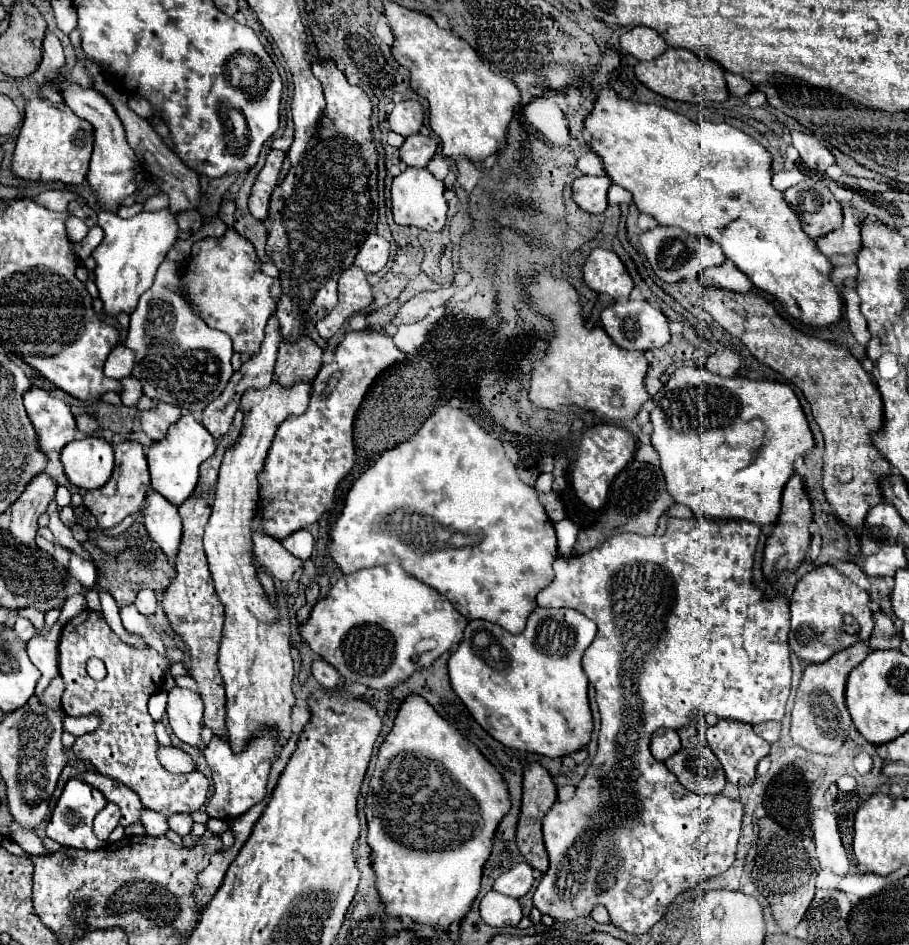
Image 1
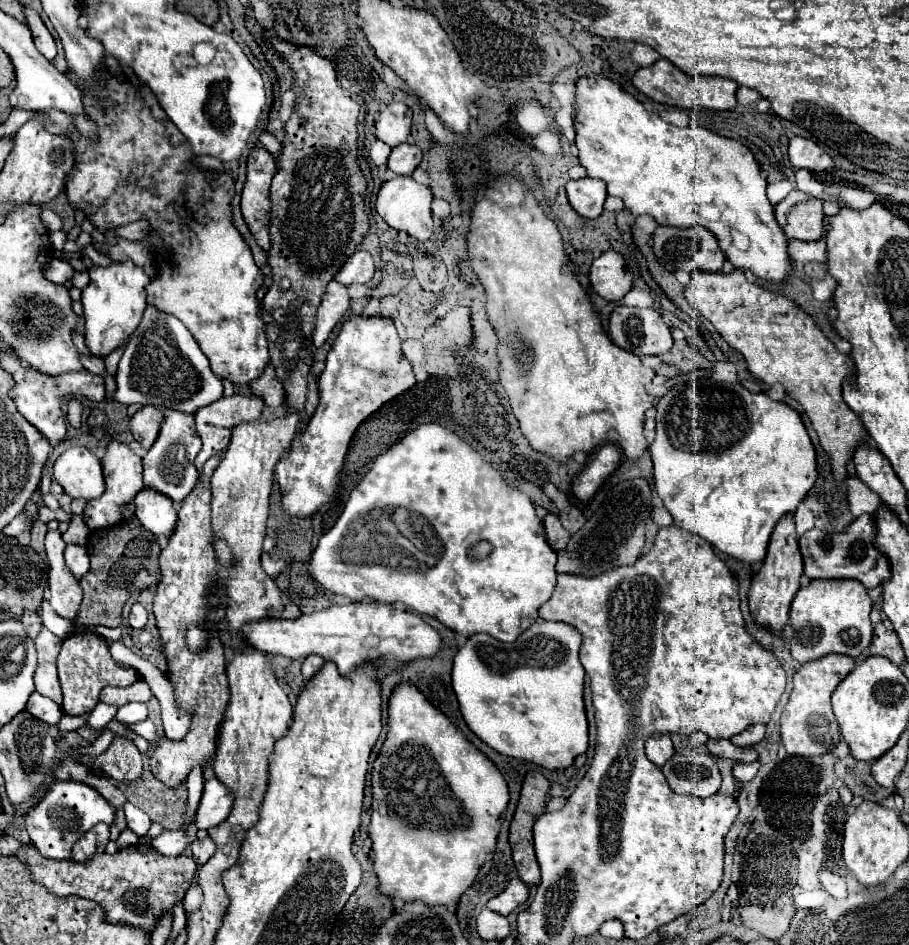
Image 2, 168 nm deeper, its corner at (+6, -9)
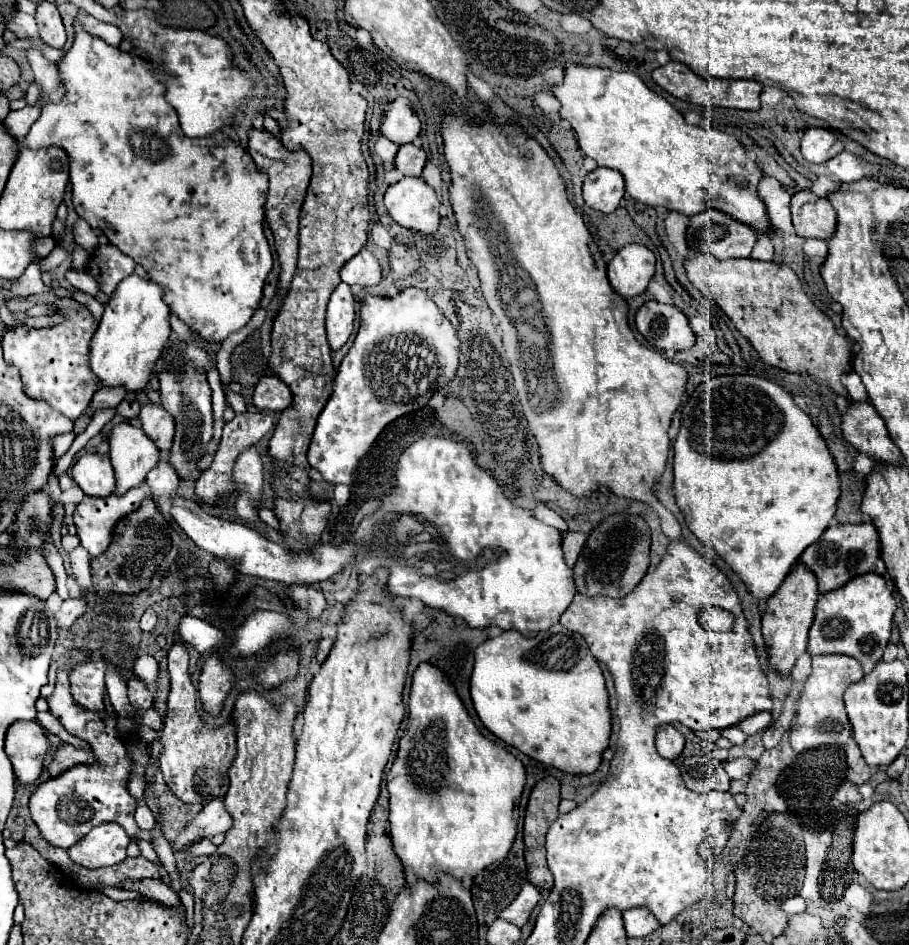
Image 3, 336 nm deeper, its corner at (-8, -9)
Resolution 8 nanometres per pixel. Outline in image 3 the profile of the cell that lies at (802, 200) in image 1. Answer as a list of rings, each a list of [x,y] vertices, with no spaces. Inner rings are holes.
[[[798,191],[792,197],[792,223],[800,237],[828,241],[836,231],[836,211],[826,197]]]

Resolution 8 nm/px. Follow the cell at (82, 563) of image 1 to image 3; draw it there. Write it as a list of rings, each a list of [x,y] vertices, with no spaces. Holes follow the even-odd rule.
[[[130,489],[126,495],[110,497],[84,497],[74,511],[74,525],[82,547],[88,549],[92,557],[102,555],[110,545],[110,535],[114,523],[124,515],[136,511],[146,493],[142,489]]]

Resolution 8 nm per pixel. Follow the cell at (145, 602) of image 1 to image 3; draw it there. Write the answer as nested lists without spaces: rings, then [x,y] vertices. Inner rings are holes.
[[[148,607],[148,609],[144,611],[142,619],[140,619],[140,629],[142,629],[142,631],[152,631],[152,629],[156,627],[156,623],[158,623],[158,617],[156,617],[154,609]]]

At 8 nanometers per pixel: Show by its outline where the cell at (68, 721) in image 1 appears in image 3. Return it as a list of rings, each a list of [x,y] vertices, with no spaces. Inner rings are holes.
[[[140,679],[128,681],[128,699],[134,707],[140,707],[140,709],[150,709],[152,705],[152,693]]]

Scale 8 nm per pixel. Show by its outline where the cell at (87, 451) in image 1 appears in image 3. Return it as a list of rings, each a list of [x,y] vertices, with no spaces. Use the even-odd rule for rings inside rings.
[[[82,455],[72,467],[72,477],[78,483],[78,487],[92,497],[108,497],[116,489],[114,469],[108,455]]]

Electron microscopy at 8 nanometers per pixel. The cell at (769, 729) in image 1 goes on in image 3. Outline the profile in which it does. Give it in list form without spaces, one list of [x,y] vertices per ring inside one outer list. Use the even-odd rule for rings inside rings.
[[[758,713],[758,715],[754,715],[750,719],[744,719],[742,723],[738,723],[738,727],[750,737],[750,735],[754,735],[758,731],[764,731],[770,725],[770,721],[772,721],[770,713]]]

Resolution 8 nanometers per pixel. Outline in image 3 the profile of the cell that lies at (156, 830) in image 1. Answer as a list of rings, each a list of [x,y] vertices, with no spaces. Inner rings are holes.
[[[138,805],[138,809],[136,809],[136,823],[138,823],[138,827],[140,829],[144,829],[144,831],[150,831],[150,829],[154,829],[154,815],[150,813],[150,809],[146,807],[146,805]]]

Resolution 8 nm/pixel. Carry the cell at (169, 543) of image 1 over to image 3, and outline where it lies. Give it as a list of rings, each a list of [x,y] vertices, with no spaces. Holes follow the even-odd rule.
[[[160,461],[154,471],[146,477],[146,483],[152,489],[152,497],[156,501],[170,499],[178,487],[178,475],[174,475],[174,467],[170,467],[168,461]]]

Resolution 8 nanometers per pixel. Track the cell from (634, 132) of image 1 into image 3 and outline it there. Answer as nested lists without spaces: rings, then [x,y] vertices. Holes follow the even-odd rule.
[[[572,63],[564,69],[564,81],[560,85],[554,85],[552,93],[562,103],[560,115],[572,125],[580,149],[598,165],[618,169],[626,179],[626,191],[632,199],[648,207],[662,205],[684,215],[696,215],[700,211],[706,211],[708,207],[716,207],[732,215],[734,219],[752,225],[758,233],[770,233],[764,201],[756,193],[762,171],[734,135],[718,129],[688,125],[664,97],[656,95],[636,73],[628,71],[584,67]]]

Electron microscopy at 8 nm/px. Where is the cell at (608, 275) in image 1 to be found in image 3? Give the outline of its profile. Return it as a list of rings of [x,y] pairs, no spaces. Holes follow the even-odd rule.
[[[626,245],[608,263],[608,279],[624,299],[646,291],[654,275],[654,253],[644,245]]]

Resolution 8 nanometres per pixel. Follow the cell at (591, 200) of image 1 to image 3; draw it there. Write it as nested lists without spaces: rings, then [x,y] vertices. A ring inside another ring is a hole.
[[[596,167],[584,179],[584,201],[596,211],[614,213],[624,197],[624,177],[616,169]]]

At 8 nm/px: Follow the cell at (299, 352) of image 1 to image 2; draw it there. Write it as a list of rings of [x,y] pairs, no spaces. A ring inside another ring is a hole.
[[[272,363],[266,365],[264,373],[262,373],[256,381],[252,381],[250,389],[252,389],[252,393],[260,395],[260,397],[264,399],[264,403],[270,405],[270,407],[280,407],[280,405],[286,401],[284,385],[282,385],[280,379],[276,377]]]

